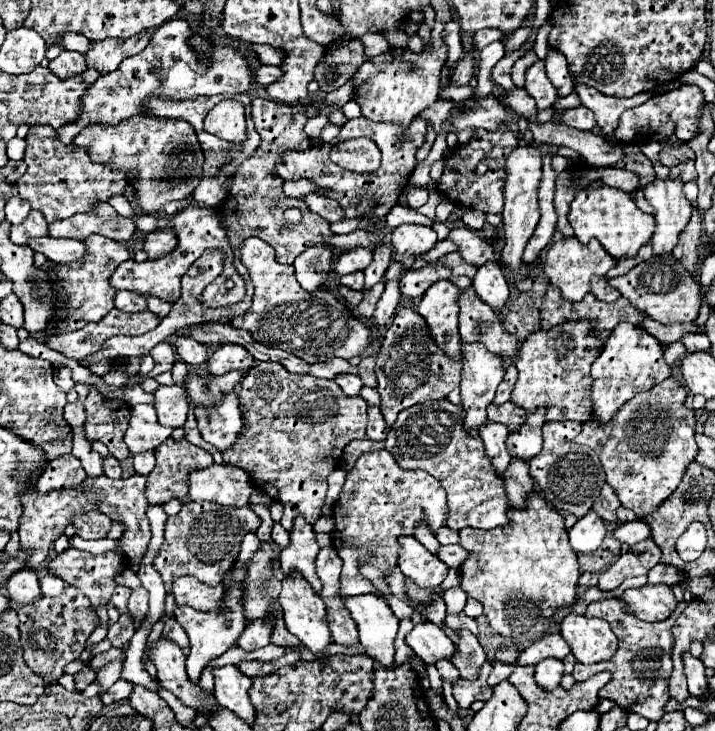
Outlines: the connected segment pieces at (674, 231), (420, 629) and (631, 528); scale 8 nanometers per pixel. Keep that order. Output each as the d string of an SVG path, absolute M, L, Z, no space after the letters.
M655 179L653 185L643 187L645 199L653 205L657 219L657 231L651 239L653 255L671 253L691 219L693 207L687 203L681 187L679 179Z
M431 621L415 625L413 631L407 635L407 645L427 663L433 665L439 659L451 659L455 653L453 641Z
M635 519L635 521L631 521L631 523L623 523L623 525L619 525L619 527L615 529L613 535L615 535L621 543L629 543L629 545L633 545L633 543L639 543L639 541L649 539L649 537L651 537L651 529L649 529L647 523Z

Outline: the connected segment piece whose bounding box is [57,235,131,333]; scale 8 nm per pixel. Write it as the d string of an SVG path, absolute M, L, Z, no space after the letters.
M101 235L87 237L85 243L87 243L87 253L85 253L85 257L81 261L57 265L57 277L63 281L63 291L67 293L67 301L69 301L67 307L71 311L71 313L67 313L65 321L59 325L59 329L63 333L81 329L89 321L99 321L115 307L113 305L115 289L109 285L109 277L117 269L119 263L123 263L123 261L127 261L131 257L129 251L121 243L117 243L113 239L105 239Z

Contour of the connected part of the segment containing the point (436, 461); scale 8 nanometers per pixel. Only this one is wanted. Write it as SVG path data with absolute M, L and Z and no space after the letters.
M447 399L427 401L415 407L407 407L399 413L397 421L389 429L385 439L387 451L395 457L403 469L425 469L431 473L447 491L449 517L447 527L463 529L493 529L509 525L509 499L505 493L503 479L495 475L483 441L477 433L467 433L463 429L463 409Z

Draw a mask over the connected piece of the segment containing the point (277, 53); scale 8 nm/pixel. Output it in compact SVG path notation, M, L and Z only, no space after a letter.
M253 45L253 51L257 53L263 65L281 65L283 59L287 57L283 49L271 49L271 45Z

